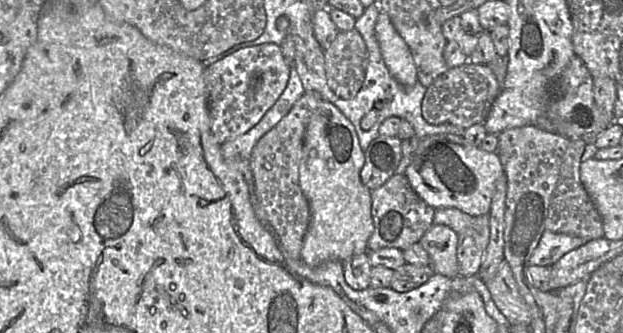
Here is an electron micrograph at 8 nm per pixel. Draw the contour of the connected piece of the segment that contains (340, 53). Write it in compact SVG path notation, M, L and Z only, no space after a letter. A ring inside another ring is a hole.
M352 29L339 32L324 51L328 86L341 99L356 96L365 79L367 46L362 35Z

